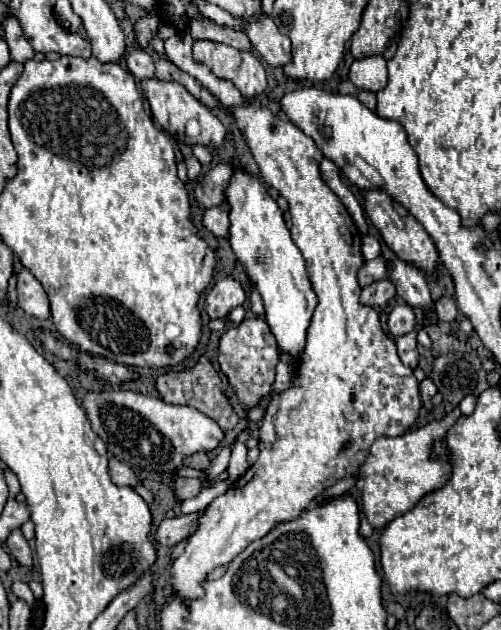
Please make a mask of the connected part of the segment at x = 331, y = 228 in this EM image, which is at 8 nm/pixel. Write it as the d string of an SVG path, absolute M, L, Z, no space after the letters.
M191 36L169 38L165 40L165 56L177 68L191 74L205 88L209 88L219 98L219 102L233 114L255 162L259 164L261 176L289 202L289 214L293 222L291 238L305 258L309 280L319 296L319 308L315 308L315 316L311 320L299 376L293 378L287 392L277 394L267 404L267 414L259 428L259 460L237 482L233 482L233 486L223 496L215 498L205 508L197 532L187 540L185 552L171 566L171 588L175 596L183 598L183 602L191 602L205 594L203 582L207 580L207 574L213 572L217 566L227 566L251 542L263 538L277 522L293 520L303 508L307 508L337 480L347 474L355 474L357 468L367 460L369 448L377 438L405 434L415 424L421 408L419 382L413 376L413 370L399 360L397 346L383 332L377 310L359 302L361 286L357 282L357 272L365 262L361 254L361 232L357 230L353 218L349 216L337 194L323 182L319 174L323 154L315 148L315 142L305 136L303 130L297 128L293 122L277 118L267 108L245 102L239 90L229 80L221 80L213 76L205 64L197 64L191 56L191 46Z

